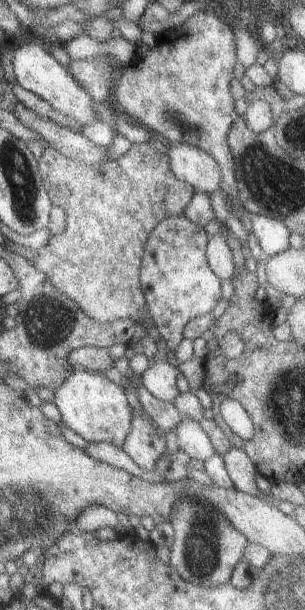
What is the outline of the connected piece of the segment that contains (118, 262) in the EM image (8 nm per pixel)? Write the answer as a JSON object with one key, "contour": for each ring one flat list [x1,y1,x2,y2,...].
{"contour":[[131,143,125,154,116,159,103,159,88,165,59,154,53,147,45,146,38,162,38,171,45,192,52,205,63,209,64,229,38,249,29,262,42,272,49,284,72,300,87,318,95,322,113,322,129,319,135,322,140,334,145,334,140,323,144,320,146,304,138,274,144,242,149,231,167,217,182,214,194,195,194,188,180,181,170,170,168,156,147,143]]}

